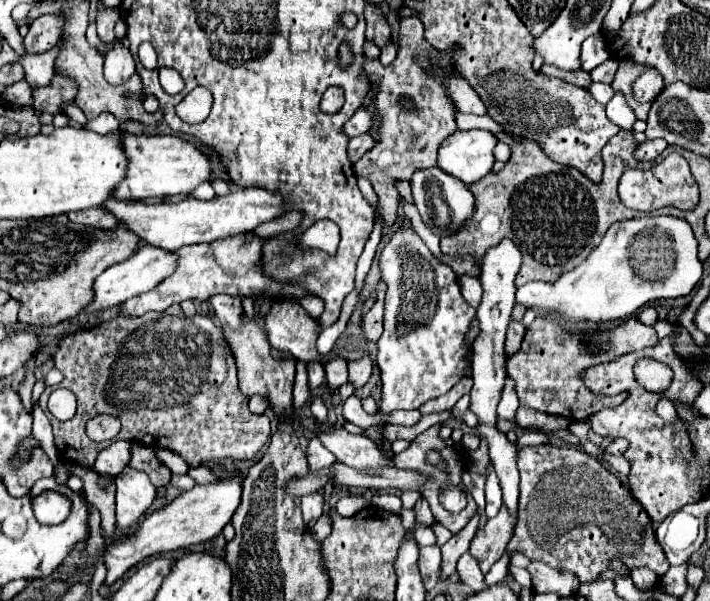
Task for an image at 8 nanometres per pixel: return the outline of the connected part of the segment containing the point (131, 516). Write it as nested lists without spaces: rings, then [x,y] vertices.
[[[125,468],[117,478],[117,528],[127,532],[155,500],[155,486],[145,472]]]

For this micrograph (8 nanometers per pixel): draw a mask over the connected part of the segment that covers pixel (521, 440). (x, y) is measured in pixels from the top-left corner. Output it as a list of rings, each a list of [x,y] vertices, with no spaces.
[[[515,428],[517,435],[517,447],[537,446],[539,444],[551,444],[550,439],[542,432],[526,432],[523,428]]]

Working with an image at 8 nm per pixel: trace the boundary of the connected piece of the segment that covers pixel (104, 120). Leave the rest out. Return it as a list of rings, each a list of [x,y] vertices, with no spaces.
[[[101,112],[97,118],[93,118],[93,120],[87,122],[87,128],[93,130],[93,132],[97,132],[97,134],[107,134],[107,132],[113,132],[113,130],[119,128],[119,120],[111,112],[109,114]]]

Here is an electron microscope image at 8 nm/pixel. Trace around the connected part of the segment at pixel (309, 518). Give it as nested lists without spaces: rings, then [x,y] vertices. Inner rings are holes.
[[[313,492],[309,496],[301,498],[301,510],[303,510],[303,520],[309,528],[313,528],[313,524],[317,522],[317,518],[323,514],[323,494],[321,492]]]

